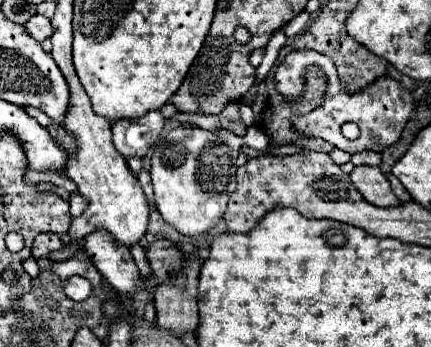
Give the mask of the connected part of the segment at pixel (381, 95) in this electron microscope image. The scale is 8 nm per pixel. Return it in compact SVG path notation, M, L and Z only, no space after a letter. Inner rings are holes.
M292 51L286 55L286 59L282 61L284 67L288 69L296 69L296 71L304 71L308 65L320 65L326 75L328 75L328 95L324 99L324 103L320 107L316 107L314 111L306 113L306 115L292 115L292 127L301 133L304 137L315 137L328 141L330 145L354 155L366 149L374 149L376 153L382 153L386 147L390 147L392 143L396 143L402 135L404 125L408 123L412 109L414 109L414 99L410 95L410 91L406 87L402 87L396 79L384 75L380 79L376 79L374 83L370 83L370 87L364 87L362 91L342 91L340 87L340 79L336 73L336 65L330 57L316 53L316 51ZM286 63L298 63L298 65L286 65ZM344 123L356 123L360 127L360 137L350 141L342 135L340 127Z

